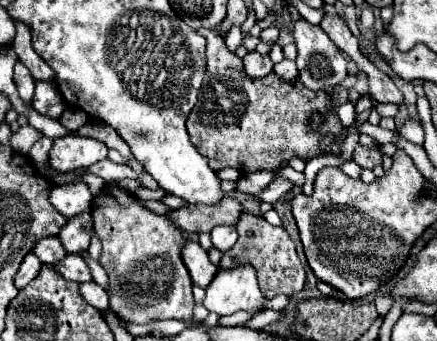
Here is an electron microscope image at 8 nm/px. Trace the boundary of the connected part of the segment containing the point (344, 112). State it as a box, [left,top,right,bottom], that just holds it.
[337,102,357,128]

